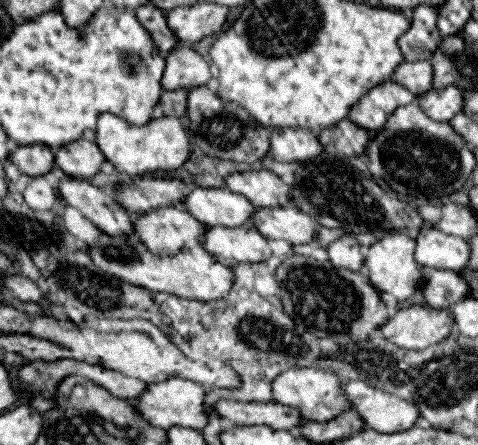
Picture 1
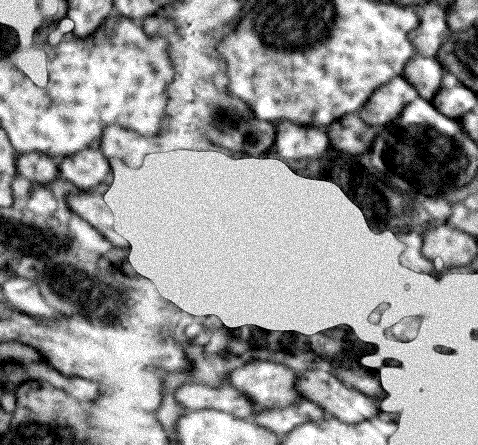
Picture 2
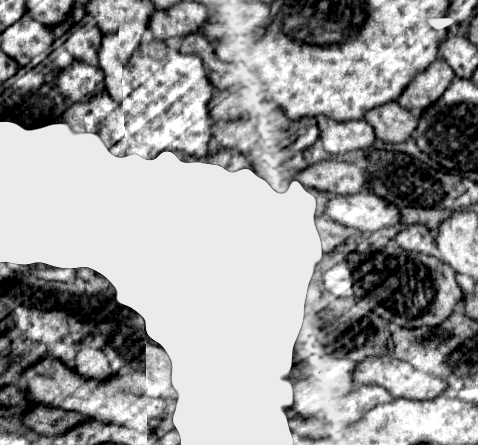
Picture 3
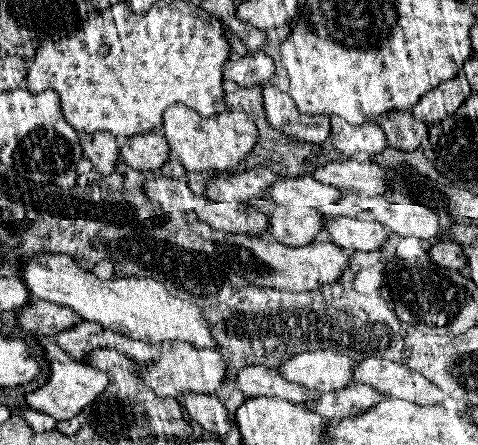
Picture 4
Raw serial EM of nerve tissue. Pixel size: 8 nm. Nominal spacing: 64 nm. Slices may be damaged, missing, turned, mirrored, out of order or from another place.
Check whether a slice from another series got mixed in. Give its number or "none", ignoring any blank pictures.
none

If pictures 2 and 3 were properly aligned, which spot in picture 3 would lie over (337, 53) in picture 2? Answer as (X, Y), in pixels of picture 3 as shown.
(365, 40)

